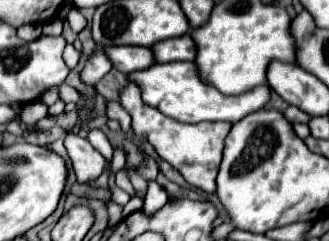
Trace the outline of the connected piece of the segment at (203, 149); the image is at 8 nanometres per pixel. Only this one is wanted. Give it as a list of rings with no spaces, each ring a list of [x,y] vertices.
[[[129,81],[119,91],[119,103],[131,115],[131,129],[137,137],[145,137],[147,143],[151,143],[151,147],[163,161],[167,161],[169,165],[179,169],[179,173],[187,179],[187,183],[191,183],[207,193],[215,193],[215,177],[217,177],[219,163],[221,163],[223,139],[231,131],[231,123],[217,121],[217,123],[209,123],[209,127],[205,127],[205,123],[187,125],[187,123],[173,121],[171,117],[165,117],[155,107],[149,107],[147,103],[143,103],[141,89],[133,81]]]

